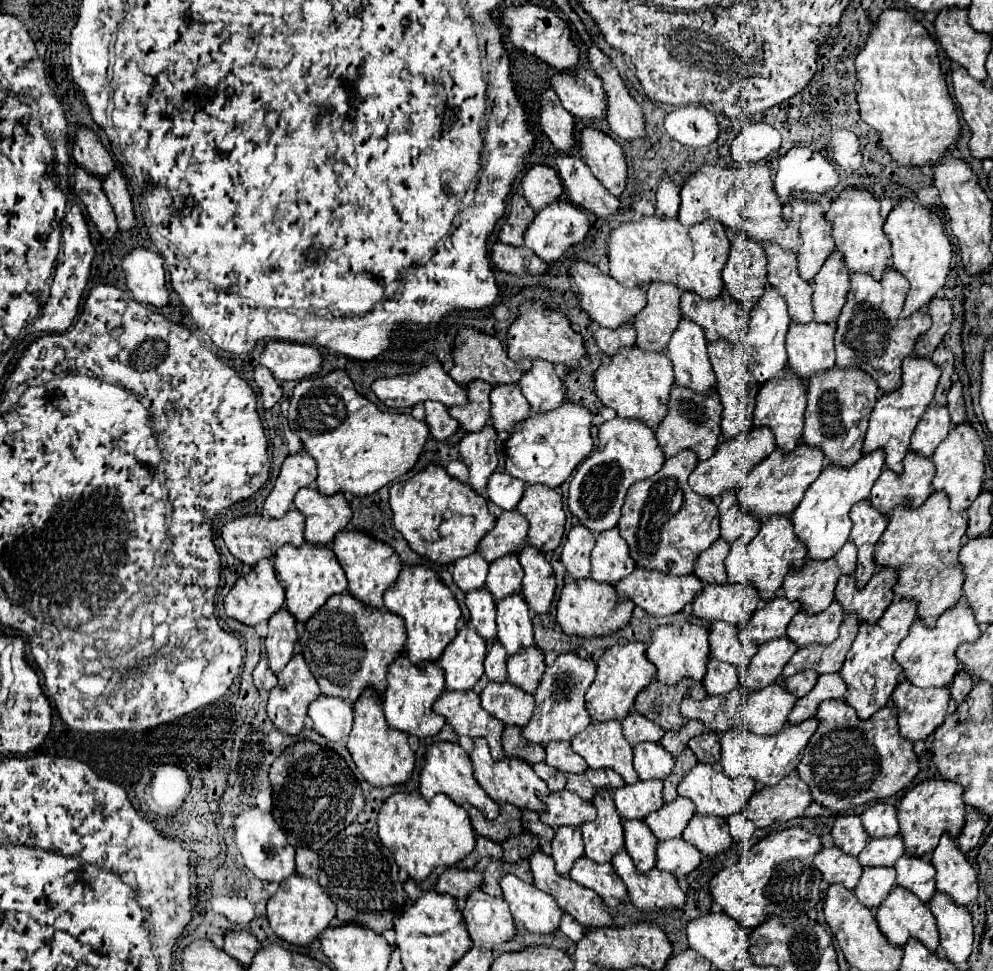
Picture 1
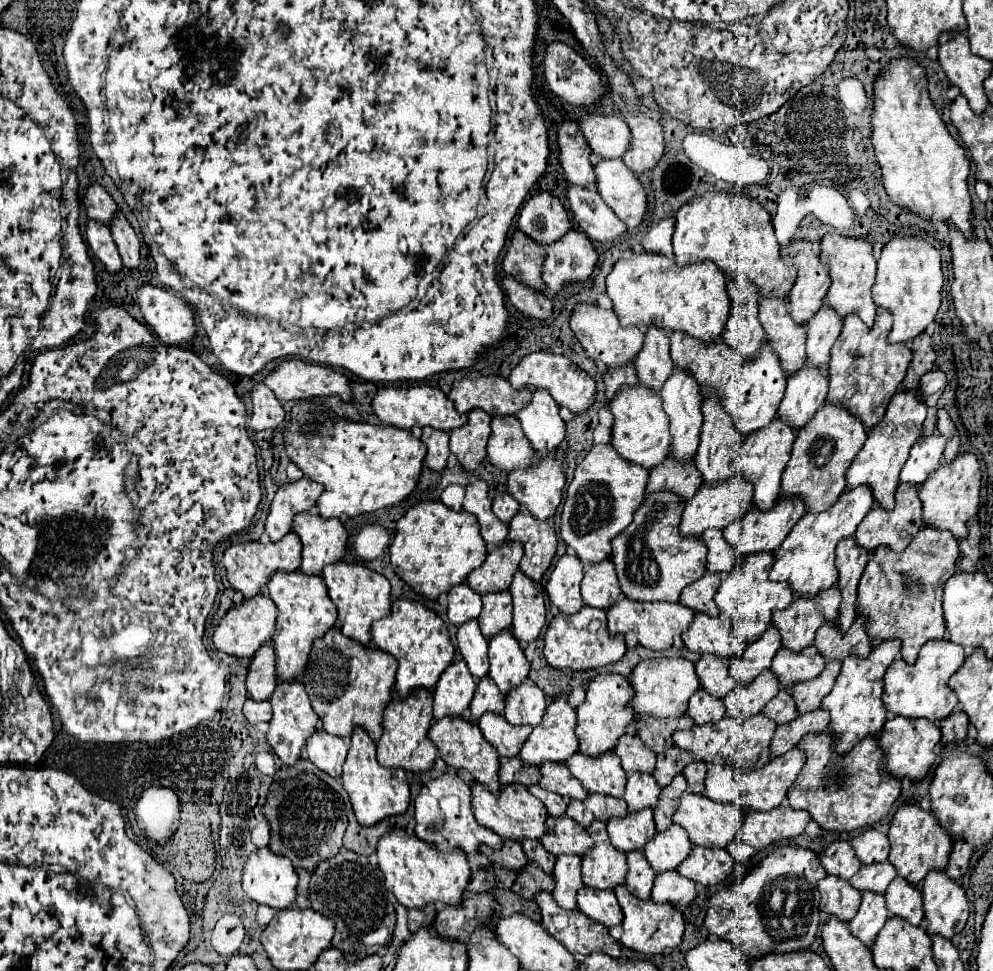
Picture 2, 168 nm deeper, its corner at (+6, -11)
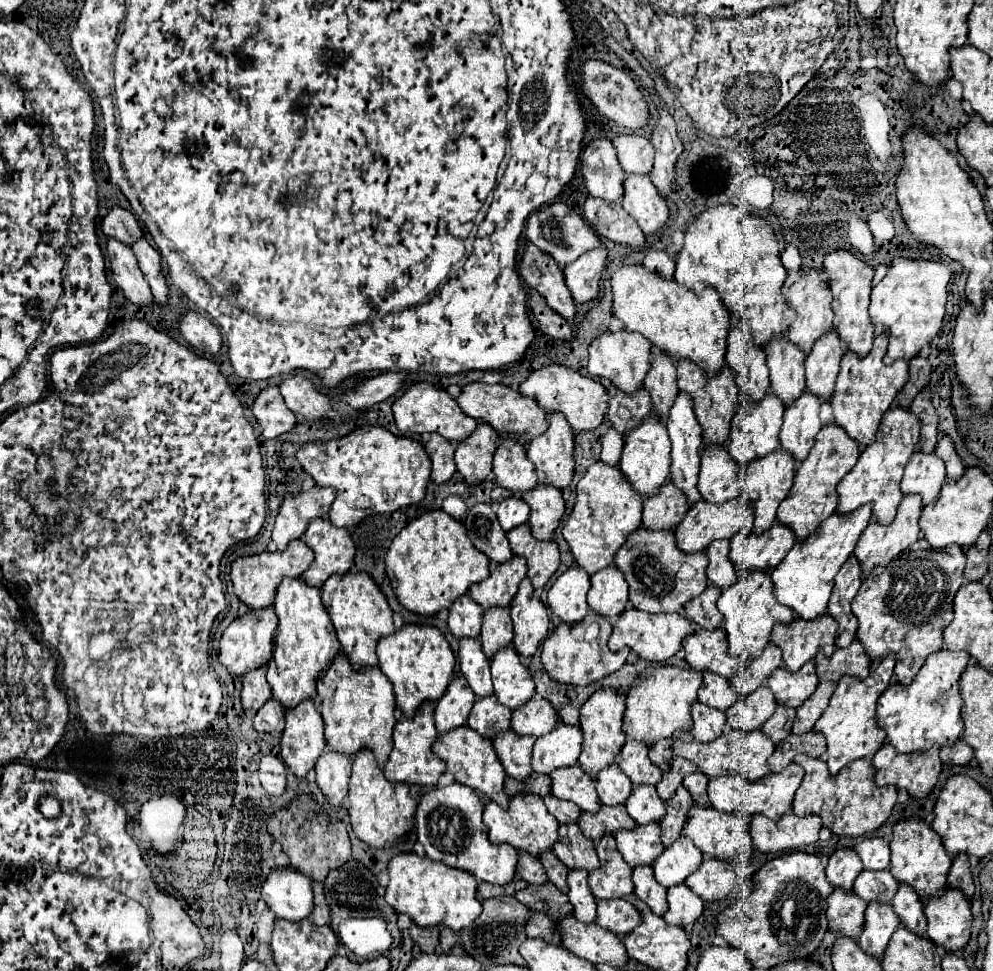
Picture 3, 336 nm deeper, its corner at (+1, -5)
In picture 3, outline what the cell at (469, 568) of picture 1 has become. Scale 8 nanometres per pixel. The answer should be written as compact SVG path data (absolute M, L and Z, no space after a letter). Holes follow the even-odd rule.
M463 595L451 605L447 625L455 639L463 637L477 639L481 631L481 619L483 619L483 609L469 595Z

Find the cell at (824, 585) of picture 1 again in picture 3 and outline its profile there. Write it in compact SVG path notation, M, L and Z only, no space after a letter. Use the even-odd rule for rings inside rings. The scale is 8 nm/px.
M821 615L813 621L797 619L789 625L775 625L771 633L773 645L783 653L783 667L787 671L799 671L819 651L831 657L835 651L837 621L829 615Z

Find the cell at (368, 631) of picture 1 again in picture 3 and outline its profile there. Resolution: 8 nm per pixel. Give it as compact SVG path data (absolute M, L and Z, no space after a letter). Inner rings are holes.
M339 653L333 665L317 681L317 693L321 697L321 715L325 723L325 741L331 751L355 755L359 749L373 751L379 767L385 767L389 749L393 745L391 733L395 727L395 695L391 681L379 667L367 667L353 671L347 657Z

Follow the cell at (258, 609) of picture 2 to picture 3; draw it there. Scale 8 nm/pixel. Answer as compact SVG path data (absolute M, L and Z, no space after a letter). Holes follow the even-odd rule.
M269 609L247 611L243 617L237 617L223 633L219 641L219 663L235 677L243 677L245 673L259 669L269 663L273 653L273 635L277 629L277 615Z

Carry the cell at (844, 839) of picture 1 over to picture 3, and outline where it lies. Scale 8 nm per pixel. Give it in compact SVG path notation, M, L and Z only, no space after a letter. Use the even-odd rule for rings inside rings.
M837 849L831 857L829 857L829 865L827 865L827 881L831 883L831 887L839 887L845 891L853 889L853 881L855 877L863 871L861 859L857 857L857 853L853 849Z

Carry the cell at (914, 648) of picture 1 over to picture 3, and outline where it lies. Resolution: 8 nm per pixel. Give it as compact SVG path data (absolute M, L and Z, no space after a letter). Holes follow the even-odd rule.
M941 649L927 657L909 687L897 683L885 689L877 701L877 725L887 733L887 743L891 743L897 753L921 753L931 747L943 749L959 741L963 733L963 699L959 695L959 679L967 663L969 655L965 651Z

